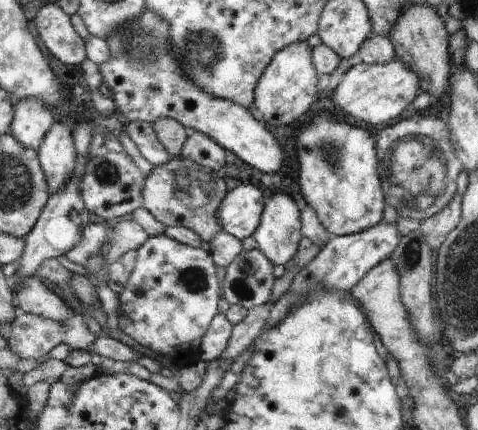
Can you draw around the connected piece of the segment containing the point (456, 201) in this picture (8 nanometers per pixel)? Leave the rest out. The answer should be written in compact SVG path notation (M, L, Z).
M454 192L454 196L450 198L450 202L436 214L428 216L423 222L422 229L428 248L435 252L441 242L446 238L446 234L450 232L460 218L460 202L461 196Z

